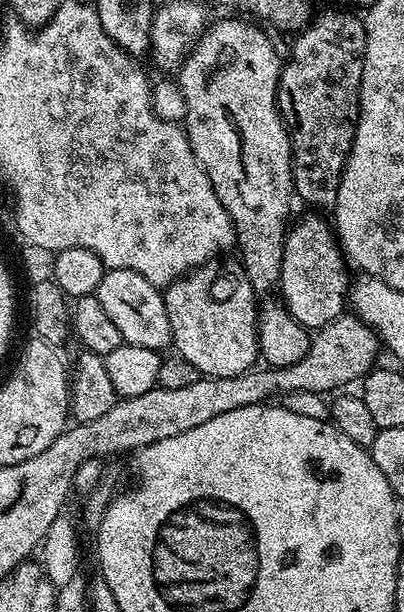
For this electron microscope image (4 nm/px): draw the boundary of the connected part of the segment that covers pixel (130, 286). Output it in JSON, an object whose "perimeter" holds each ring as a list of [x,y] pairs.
{"perimeter":[[[106,269],[103,280],[99,280],[96,296],[107,311],[107,316],[119,327],[119,336],[124,345],[151,348],[158,352],[168,351],[172,347],[173,333],[171,320],[167,320],[164,293],[151,284],[147,276],[139,276],[139,272],[130,270]]]}

